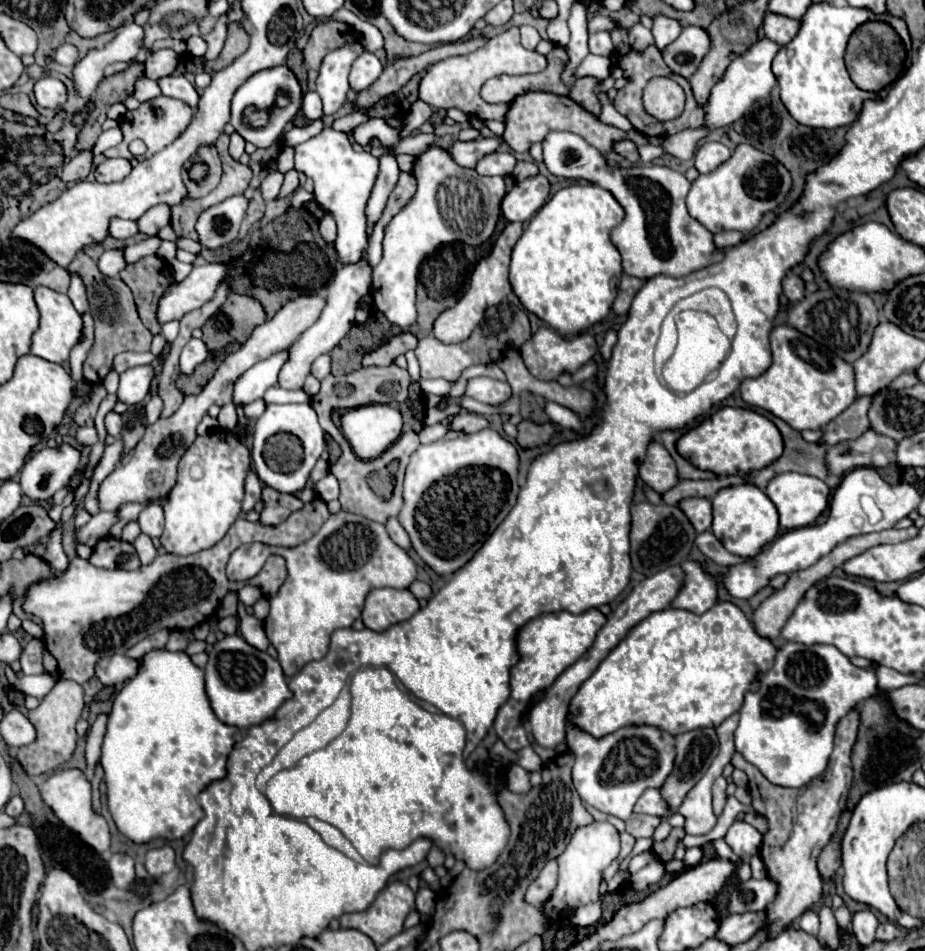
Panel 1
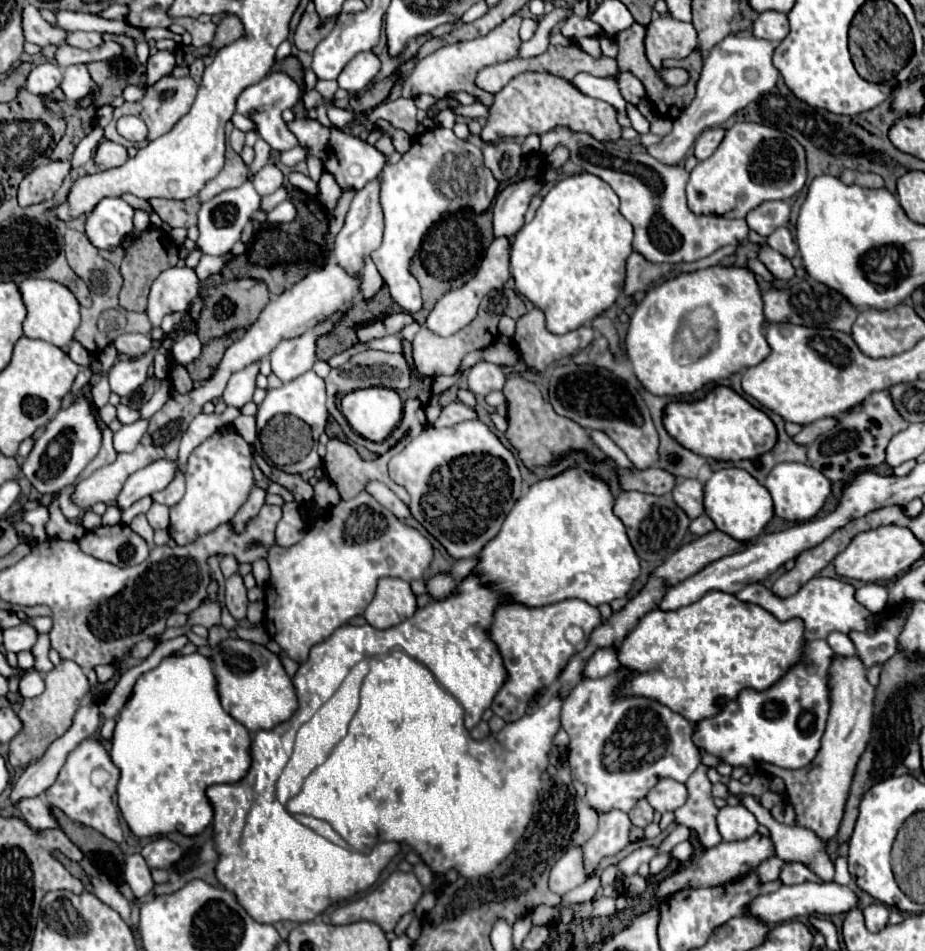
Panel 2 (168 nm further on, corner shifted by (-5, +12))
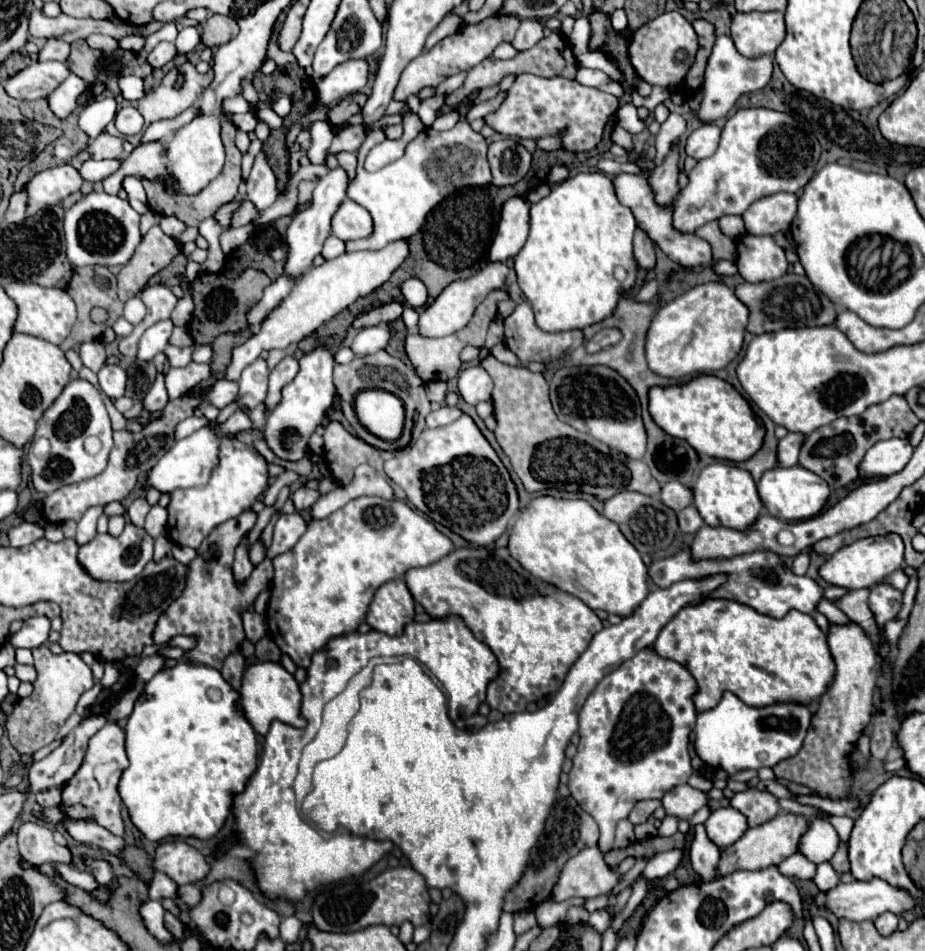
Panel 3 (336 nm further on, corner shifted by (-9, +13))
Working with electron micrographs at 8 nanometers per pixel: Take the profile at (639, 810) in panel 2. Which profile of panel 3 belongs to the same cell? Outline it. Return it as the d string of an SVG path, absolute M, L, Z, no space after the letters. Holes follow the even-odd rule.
M639 801L637 803L637 807L631 811L631 815L629 815L629 821L633 823L633 825L639 825L639 823L645 823L651 815L653 815L653 811L659 807L659 801Z

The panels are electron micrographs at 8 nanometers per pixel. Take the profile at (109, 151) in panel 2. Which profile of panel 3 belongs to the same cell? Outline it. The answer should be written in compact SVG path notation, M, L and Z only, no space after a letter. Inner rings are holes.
M101 133L97 139L91 141L87 151L93 159L119 159L123 155L123 139Z

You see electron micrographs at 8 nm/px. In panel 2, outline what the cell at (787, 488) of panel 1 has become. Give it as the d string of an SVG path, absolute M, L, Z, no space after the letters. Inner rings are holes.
M777 464L769 472L763 486L767 488L767 492L773 498L775 514L783 520L789 520L789 522L807 522L807 520L811 520L821 510L821 506L825 504L825 500L831 492L829 480L821 472L817 472L815 468L811 468L807 464Z

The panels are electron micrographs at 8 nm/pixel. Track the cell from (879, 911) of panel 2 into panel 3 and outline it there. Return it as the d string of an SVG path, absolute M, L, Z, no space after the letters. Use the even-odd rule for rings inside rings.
M891 911L881 913L873 923L881 935L891 935L893 931L897 931L897 915Z

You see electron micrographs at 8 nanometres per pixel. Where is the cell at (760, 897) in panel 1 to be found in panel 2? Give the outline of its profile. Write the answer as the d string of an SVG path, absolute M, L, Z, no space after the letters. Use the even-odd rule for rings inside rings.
M787 862L781 868L781 876L779 880L783 884L803 884L803 882L824 882L817 875L813 874L805 864L797 864L797 862Z

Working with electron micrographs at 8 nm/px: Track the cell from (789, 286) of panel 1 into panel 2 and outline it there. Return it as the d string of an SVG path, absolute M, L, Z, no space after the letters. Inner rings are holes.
M761 244L757 250L757 258L767 266L767 270L777 278L777 280L791 280L795 276L795 270L783 254L773 250L769 244Z

